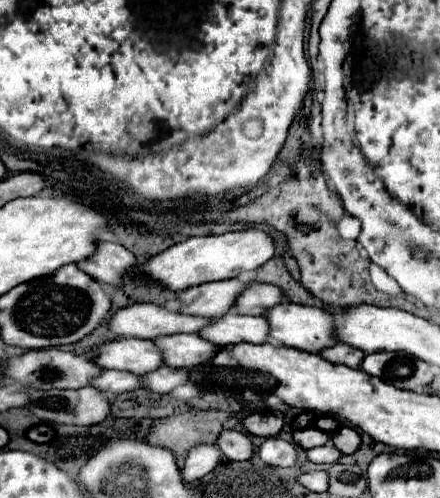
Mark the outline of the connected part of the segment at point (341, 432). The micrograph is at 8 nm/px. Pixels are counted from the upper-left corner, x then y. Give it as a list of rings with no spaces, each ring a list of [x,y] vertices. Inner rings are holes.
[[[339,427],[333,435],[331,435],[335,447],[341,451],[341,453],[353,453],[359,445],[361,445],[361,437],[355,429],[351,427]]]

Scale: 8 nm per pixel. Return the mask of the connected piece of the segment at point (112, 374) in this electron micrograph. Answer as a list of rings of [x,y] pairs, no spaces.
[[[103,371],[99,373],[99,377],[91,379],[91,387],[103,389],[103,393],[119,395],[125,391],[139,389],[141,379],[135,373],[127,373],[127,371]]]

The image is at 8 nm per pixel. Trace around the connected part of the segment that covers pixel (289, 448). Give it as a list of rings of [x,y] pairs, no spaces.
[[[269,437],[263,441],[261,447],[257,447],[257,455],[267,465],[275,467],[291,467],[297,461],[297,451],[293,443],[287,443],[279,437]]]

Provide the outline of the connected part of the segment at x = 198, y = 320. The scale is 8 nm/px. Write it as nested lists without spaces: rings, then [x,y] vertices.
[[[135,303],[113,313],[109,331],[117,337],[131,337],[129,333],[143,333],[141,339],[155,339],[173,333],[197,333],[207,323],[211,323],[211,319],[173,313],[151,303]]]

